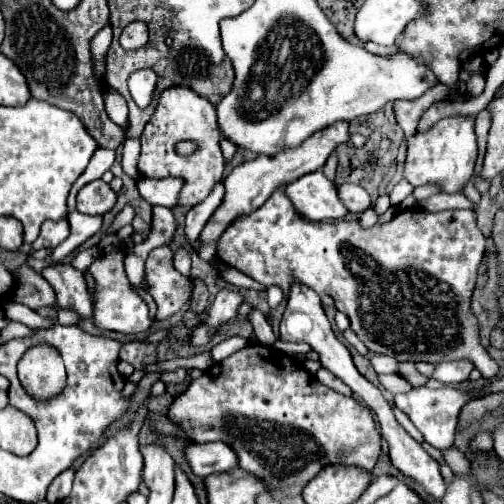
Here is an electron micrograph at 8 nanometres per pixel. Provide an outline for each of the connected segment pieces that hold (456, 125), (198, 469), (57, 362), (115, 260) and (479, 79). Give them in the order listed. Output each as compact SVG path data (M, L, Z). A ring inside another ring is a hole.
M453 116L439 120L429 132L415 134L407 146L405 178L417 188L425 184L435 184L443 194L463 192L475 166L477 140L475 140L475 118L473 116Z
M209 442L209 444L191 444L187 446L187 460L193 472L201 478L215 472L229 472L237 468L237 454L229 444Z
M47 344L33 346L19 362L19 380L35 400L51 400L65 388L65 366L59 352Z
M117 248L113 252L99 256L89 266L89 270L97 282L97 288L95 288L97 304L95 304L93 320L99 328L105 328L105 330L115 330L115 332L123 332L123 334L141 334L151 326L149 310L147 310L147 304L143 302L143 298L133 290L131 282L127 280L123 260L125 260L125 254L121 248Z
M471 76L467 80L467 90L469 90L471 96L479 96L483 92L483 88L485 88L485 78L483 76Z

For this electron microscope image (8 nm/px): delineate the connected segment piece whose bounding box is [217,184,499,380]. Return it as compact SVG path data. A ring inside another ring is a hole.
M281 184L269 198L267 202L249 212L249 214L241 214L233 220L231 226L225 228L225 232L219 236L217 240L217 260L223 260L227 266L233 266L237 270L241 270L243 274L247 274L249 278L253 278L255 282L263 284L263 286L279 286L283 290L283 296L287 298L289 296L289 286L293 282L297 284L303 284L303 286L309 286L313 288L317 294L329 294L333 300L335 300L335 306L337 310L345 312L351 320L351 328L355 330L355 334L361 338L361 342L371 350L371 352L377 352L377 354L387 354L387 356L393 356L397 358L399 362L433 362L433 364L439 364L439 362L449 362L449 360L461 360L461 358L469 358L475 368L481 372L481 376L485 380L493 378L499 368L495 364L495 360L483 350L481 342L479 342L479 326L477 326L477 320L471 312L471 296L473 296L473 290L475 290L475 278L477 278L477 266L483 258L483 252L485 252L485 236L479 232L477 228L477 216L473 210L445 210L445 212L425 212L425 210L403 210L399 212L391 222L383 224L383 226L373 226L373 228L367 228L363 230L357 220L351 220L351 222L333 222L333 224L327 224L327 222L311 222L311 220L305 220L291 204L291 200L285 196L285 184Z

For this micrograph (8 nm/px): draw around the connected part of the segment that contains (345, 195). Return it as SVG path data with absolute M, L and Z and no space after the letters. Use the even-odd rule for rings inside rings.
M341 184L339 186L339 198L343 200L343 204L353 212L353 214L361 214L367 208L373 206L369 192L363 186L357 184Z

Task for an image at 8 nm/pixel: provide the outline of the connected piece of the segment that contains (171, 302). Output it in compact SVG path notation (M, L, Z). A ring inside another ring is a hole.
M161 246L149 252L145 264L145 280L149 284L149 294L157 302L157 320L165 320L179 312L189 300L191 278L181 276L173 266L173 252L169 246Z

